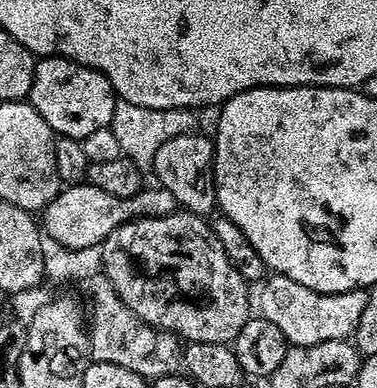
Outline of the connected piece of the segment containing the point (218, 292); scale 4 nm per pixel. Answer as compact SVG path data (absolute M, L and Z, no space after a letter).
M176 210L170 212L168 216L141 216L138 220L128 220L126 224L122 224L120 228L113 230L103 239L102 252L102 275L109 278L113 290L121 298L121 302L125 302L125 306L129 306L129 310L133 310L133 314L137 314L137 318L141 318L149 326L160 328L162 332L171 332L178 336L180 341L231 344L237 338L237 334L241 334L241 326L245 326L245 322L252 319L253 300L252 297L251 300L247 297L248 281L244 280L243 275L235 269L233 262L229 262L229 258L225 258L225 250L221 250L221 242L217 242L215 231L211 229L210 223L204 217L196 216L194 212Z

